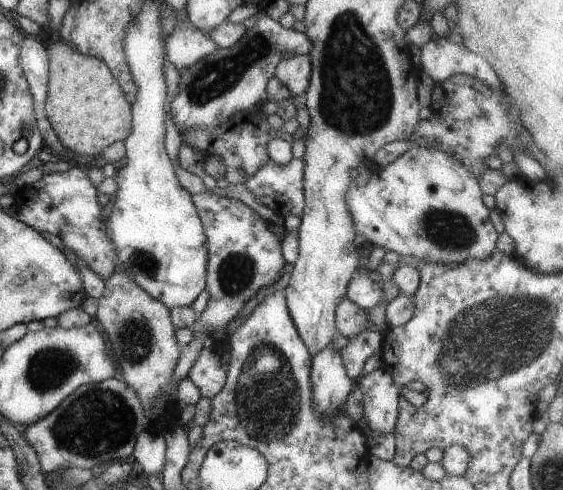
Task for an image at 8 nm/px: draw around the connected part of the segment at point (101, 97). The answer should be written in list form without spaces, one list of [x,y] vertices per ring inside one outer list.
[[[55,41],[46,48],[48,59],[48,91],[44,101],[45,119],[49,122],[61,145],[75,155],[97,155],[105,147],[116,141],[127,139],[131,131],[131,111],[114,74],[109,71],[104,61],[81,55],[71,45]]]

